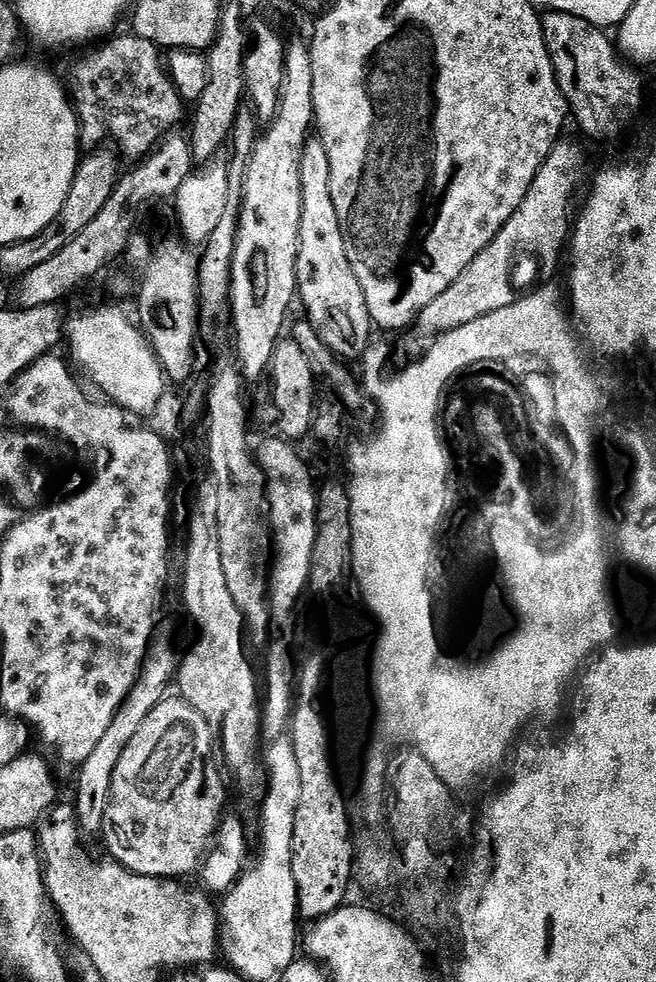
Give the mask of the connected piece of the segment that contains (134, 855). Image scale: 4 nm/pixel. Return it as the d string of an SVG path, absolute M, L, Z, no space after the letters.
M166 698L158 707L150 710L150 718L146 718L146 722L142 722L142 727L139 728L138 734L134 734L130 746L126 746L126 751L122 753L122 758L118 758L118 767L114 769L114 786L110 790L110 806L106 814L102 840L108 843L107 855L111 859L117 860L122 866L126 866L134 874L159 876L161 878L184 878L180 876L188 876L192 871L193 875L201 867L202 861L213 847L220 830L222 817L225 815L225 813L223 814L224 803L228 800L228 792L224 789L225 773L222 771L222 764L218 759L218 732L214 727L213 721L211 724L208 721L211 719L205 713L201 712L199 708L193 708L191 704L183 699L172 699Z

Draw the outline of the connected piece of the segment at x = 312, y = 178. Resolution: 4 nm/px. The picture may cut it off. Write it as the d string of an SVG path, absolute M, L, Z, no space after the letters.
M309 139L302 160L302 222L300 253L296 267L299 303L304 303L306 319L313 324L322 342L337 357L363 357L369 347L374 325L362 294L362 282L350 266L350 258L340 225L341 216L330 192L330 154L320 139Z

